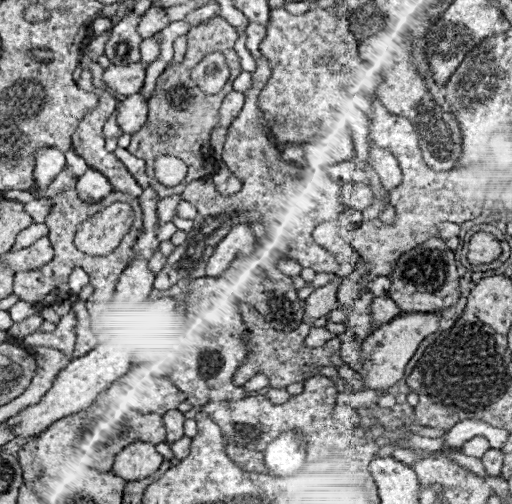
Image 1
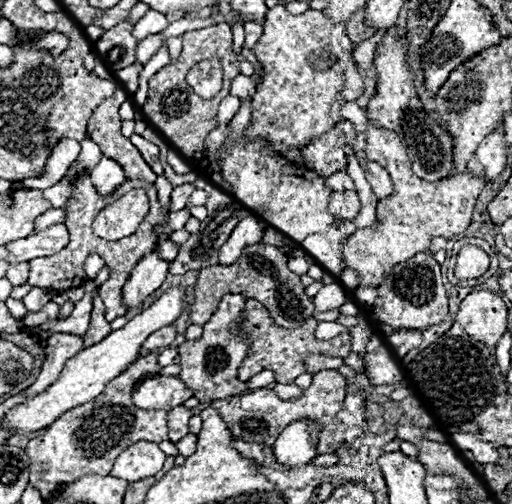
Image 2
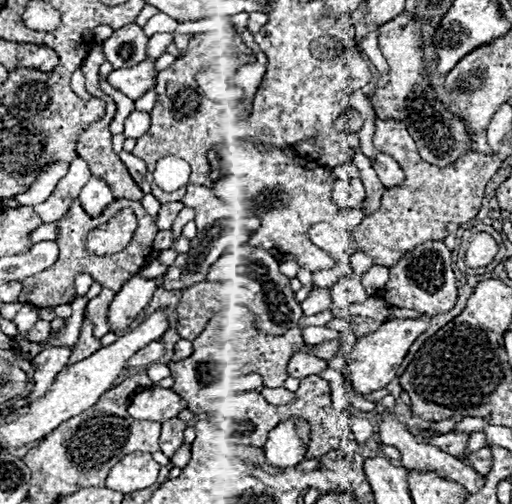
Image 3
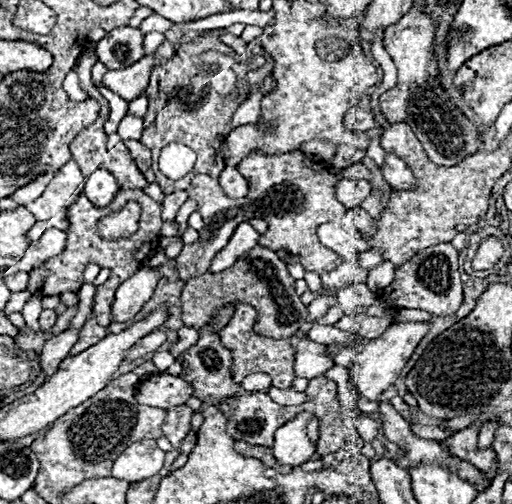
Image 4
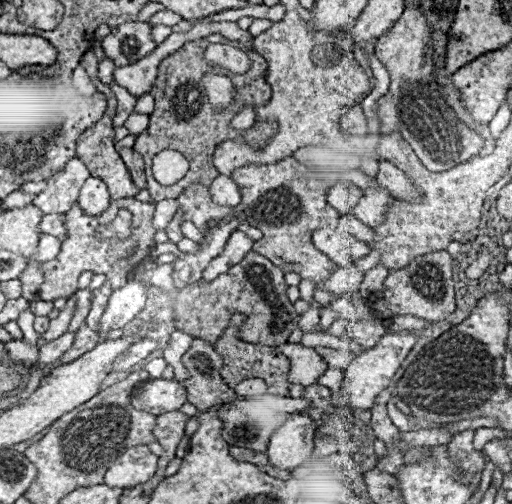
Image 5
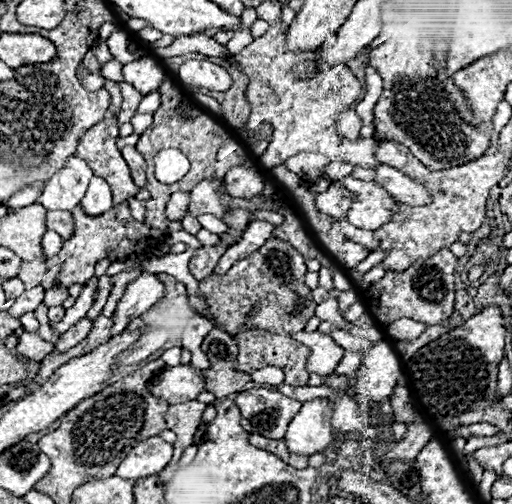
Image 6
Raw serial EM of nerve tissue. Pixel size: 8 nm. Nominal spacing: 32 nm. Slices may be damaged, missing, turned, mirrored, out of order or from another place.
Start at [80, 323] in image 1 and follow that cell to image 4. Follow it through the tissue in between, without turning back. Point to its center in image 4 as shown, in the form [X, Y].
[92, 333]

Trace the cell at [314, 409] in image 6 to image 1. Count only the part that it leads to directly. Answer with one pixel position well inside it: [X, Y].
[286, 456]

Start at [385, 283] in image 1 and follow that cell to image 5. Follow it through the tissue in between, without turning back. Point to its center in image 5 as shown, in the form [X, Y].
[372, 283]

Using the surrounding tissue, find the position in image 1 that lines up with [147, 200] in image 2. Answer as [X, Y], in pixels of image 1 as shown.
[131, 215]

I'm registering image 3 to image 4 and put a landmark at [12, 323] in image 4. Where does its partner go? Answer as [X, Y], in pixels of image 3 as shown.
[5, 335]

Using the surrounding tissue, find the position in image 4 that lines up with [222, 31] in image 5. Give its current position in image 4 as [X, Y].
[215, 37]

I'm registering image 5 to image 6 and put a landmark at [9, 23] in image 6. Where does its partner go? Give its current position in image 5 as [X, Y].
[8, 24]

